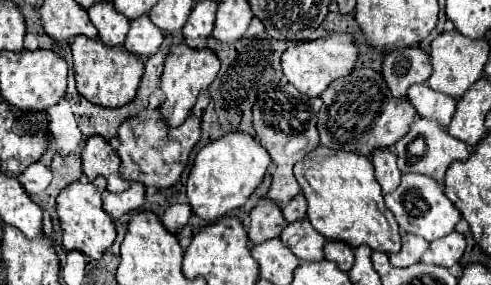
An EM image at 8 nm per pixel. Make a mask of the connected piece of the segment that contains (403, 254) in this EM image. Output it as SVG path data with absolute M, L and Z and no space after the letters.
M404 234L402 236L402 250L398 254L390 256L390 264L396 268L412 266L420 260L420 256L424 254L426 248L428 248L428 242L424 238L414 236L414 234Z

